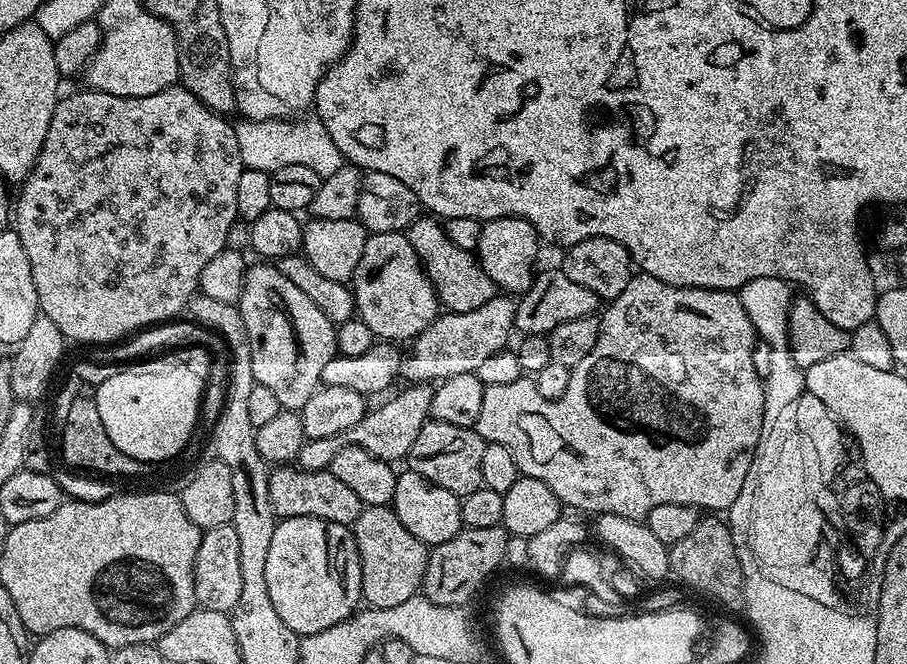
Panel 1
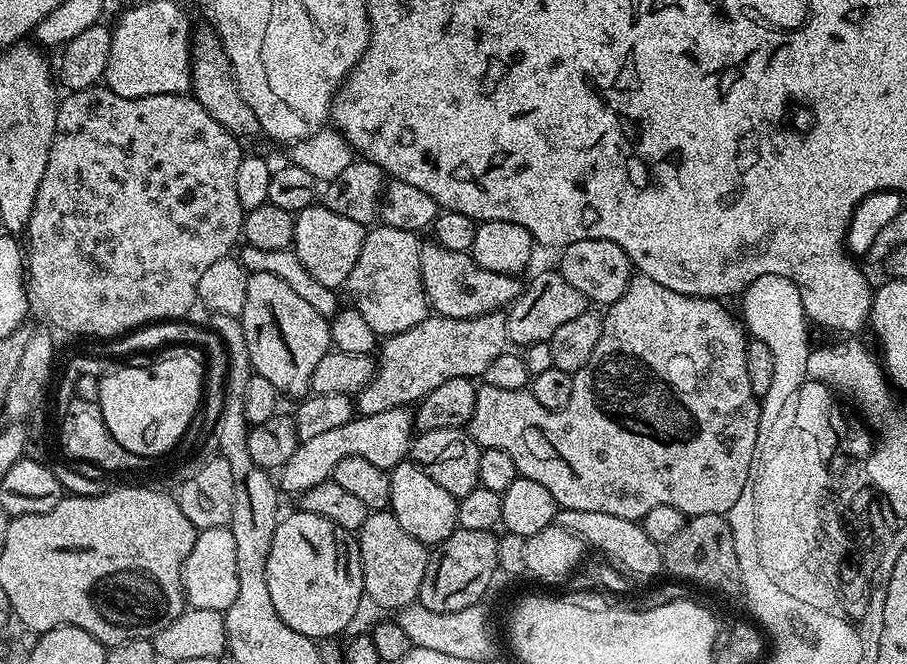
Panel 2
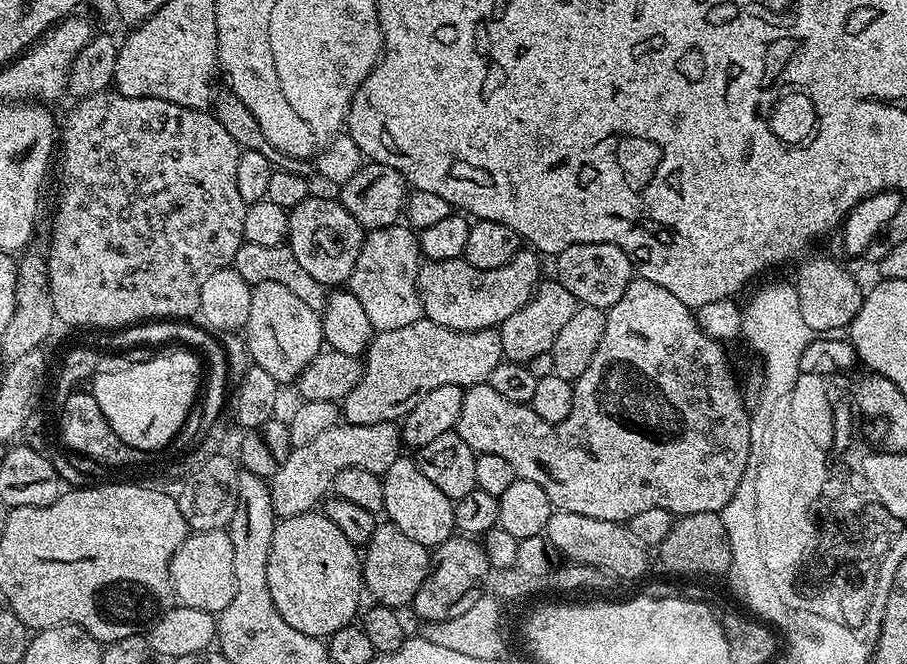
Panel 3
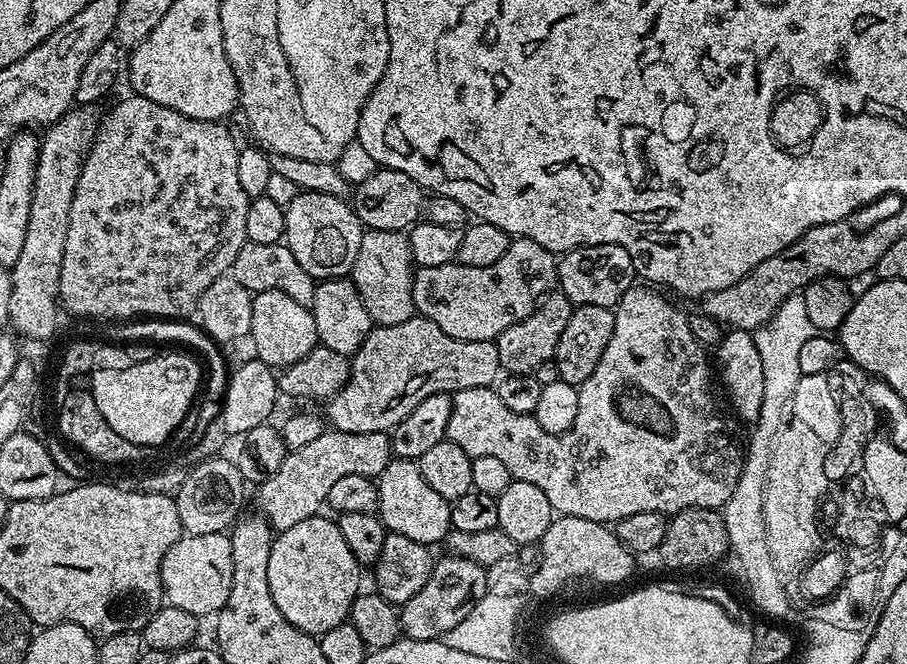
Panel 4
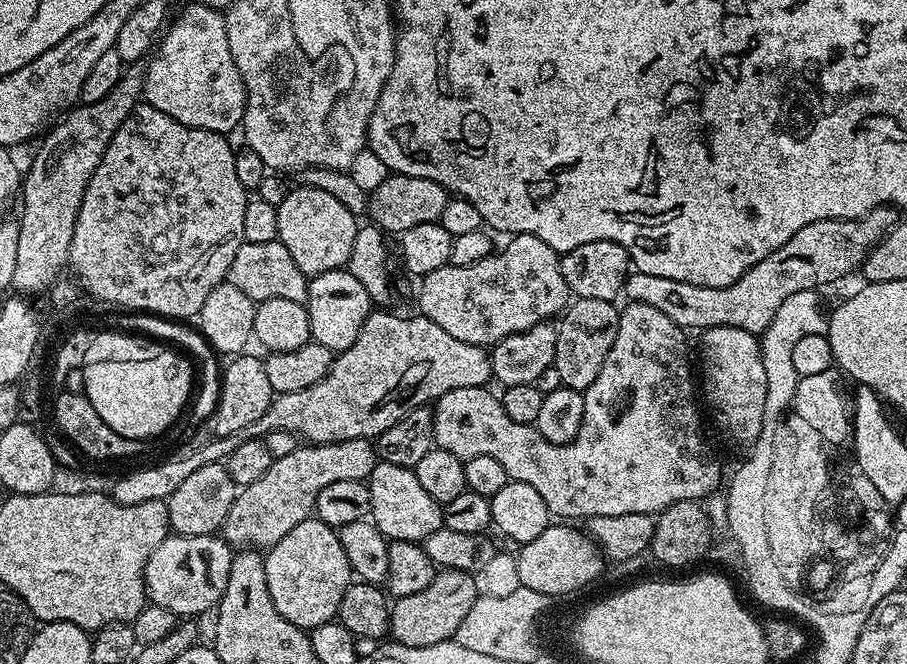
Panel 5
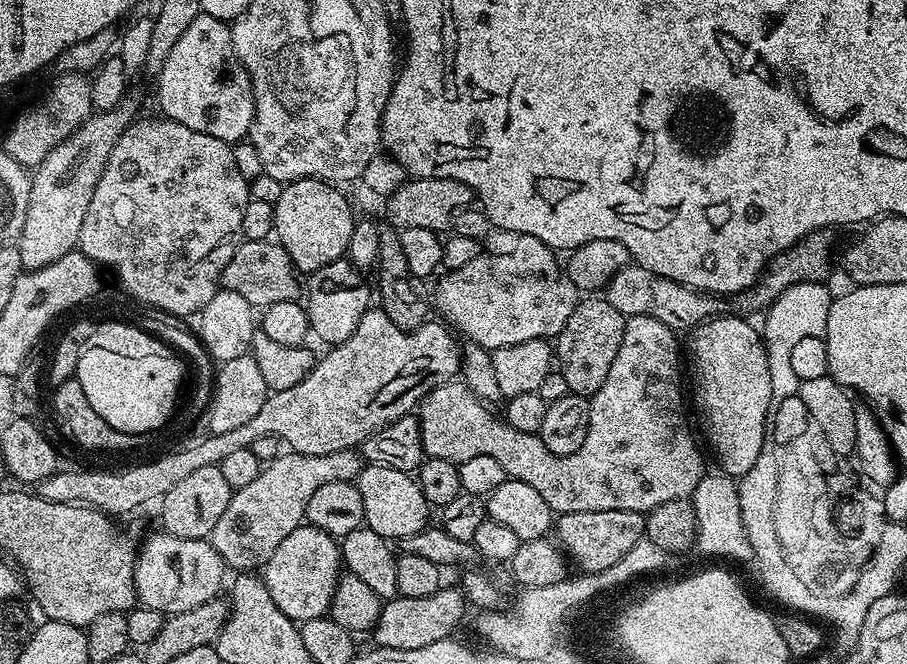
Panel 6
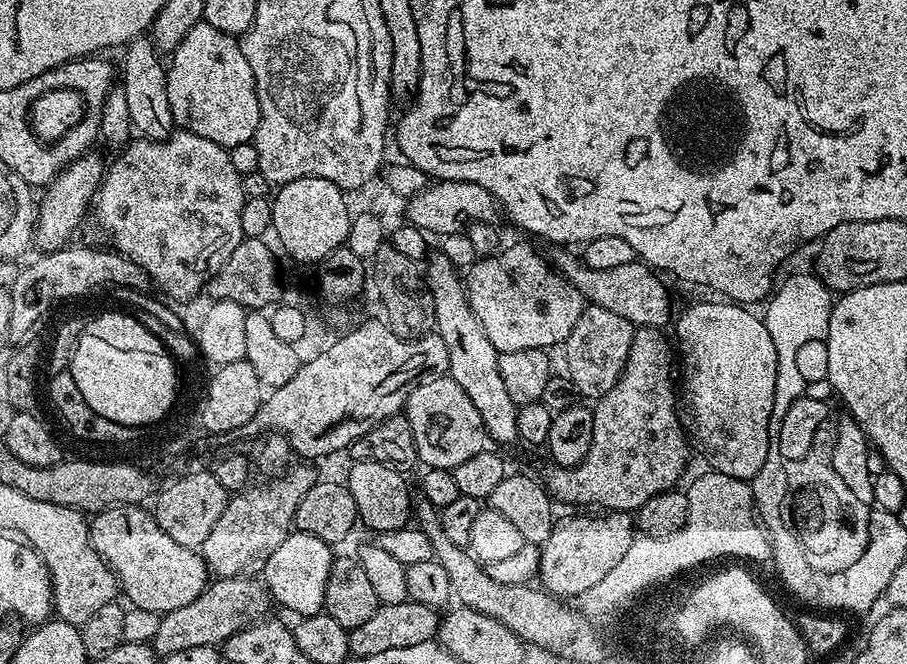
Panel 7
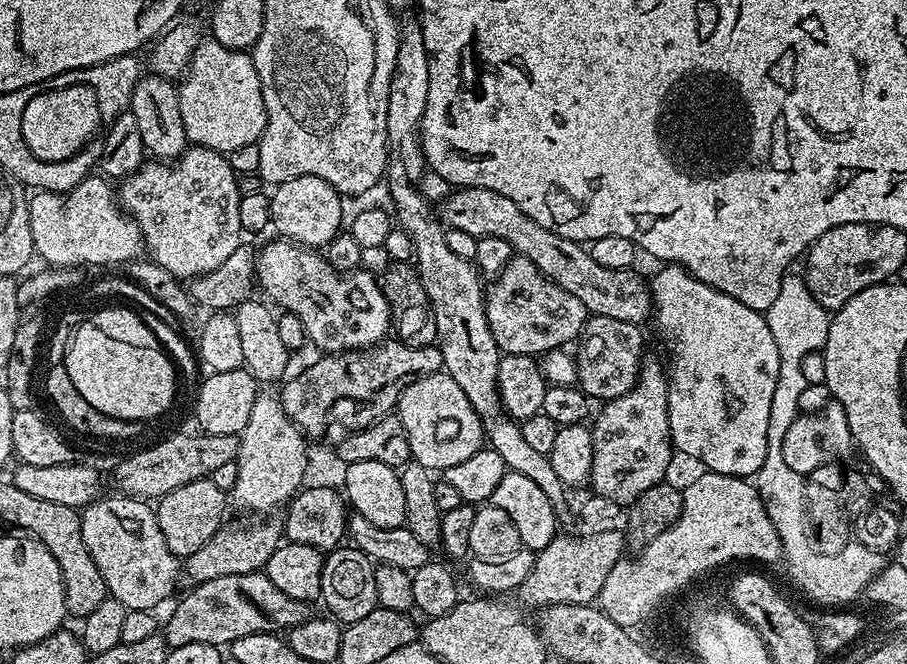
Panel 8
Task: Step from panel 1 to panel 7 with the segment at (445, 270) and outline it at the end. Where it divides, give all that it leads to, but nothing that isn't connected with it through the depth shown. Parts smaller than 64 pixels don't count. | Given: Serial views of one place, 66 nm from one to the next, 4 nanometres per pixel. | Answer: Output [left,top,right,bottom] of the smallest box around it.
[466,244,586,353]

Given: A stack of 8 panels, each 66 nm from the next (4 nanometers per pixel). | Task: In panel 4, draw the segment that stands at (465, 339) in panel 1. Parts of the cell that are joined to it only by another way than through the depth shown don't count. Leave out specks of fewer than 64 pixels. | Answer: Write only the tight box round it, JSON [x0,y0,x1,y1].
[326,314,501,432]

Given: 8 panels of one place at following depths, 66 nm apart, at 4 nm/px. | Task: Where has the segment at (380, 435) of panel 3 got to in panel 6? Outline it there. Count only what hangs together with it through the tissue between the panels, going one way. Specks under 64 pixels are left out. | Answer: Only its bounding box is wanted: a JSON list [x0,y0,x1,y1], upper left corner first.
[210,448,362,574]

